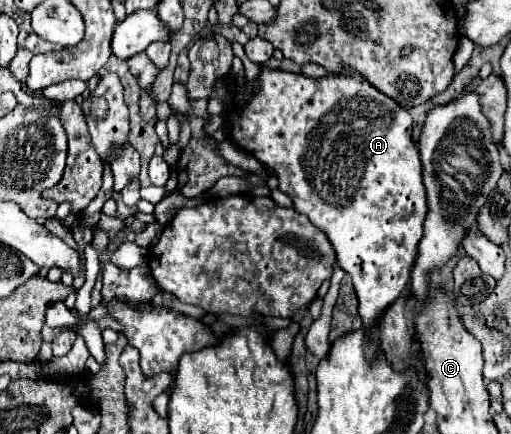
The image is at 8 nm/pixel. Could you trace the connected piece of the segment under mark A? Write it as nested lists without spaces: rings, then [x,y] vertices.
[[[263,69],[257,85],[257,91],[251,87],[251,99],[245,109],[233,105],[229,111],[231,139],[261,165],[277,171],[279,187],[293,199],[295,211],[307,215],[315,227],[321,227],[329,235],[329,243],[337,251],[339,267],[353,279],[363,327],[371,331],[369,339],[375,339],[377,315],[401,295],[411,279],[411,267],[427,215],[419,151],[411,141],[411,115],[393,99],[365,83],[361,75],[309,79],[281,69]]]

